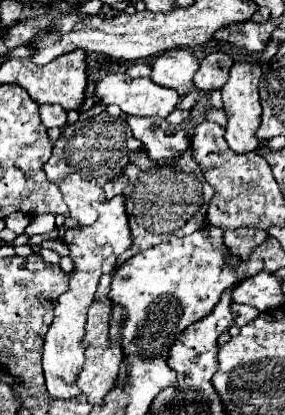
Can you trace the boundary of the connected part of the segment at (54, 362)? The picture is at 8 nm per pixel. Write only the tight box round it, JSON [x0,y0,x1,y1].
[43,195,131,399]

